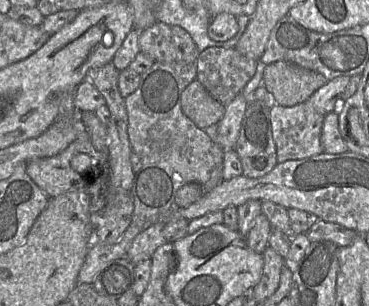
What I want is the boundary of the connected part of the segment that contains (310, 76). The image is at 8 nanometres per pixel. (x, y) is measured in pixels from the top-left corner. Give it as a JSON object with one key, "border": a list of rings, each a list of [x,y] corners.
{"border":[[[288,61],[273,62],[263,68],[263,84],[281,106],[307,101],[327,82],[322,74]]]}

